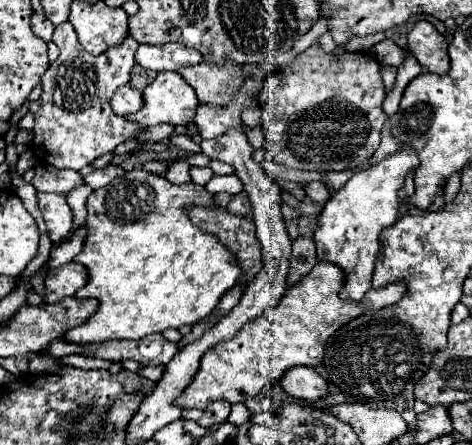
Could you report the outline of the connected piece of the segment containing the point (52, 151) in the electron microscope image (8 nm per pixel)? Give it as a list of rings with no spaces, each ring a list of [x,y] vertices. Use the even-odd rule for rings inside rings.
[[[69,22],[57,26],[51,40],[59,46],[59,58],[41,76],[43,92],[39,96],[41,108],[35,112],[33,152],[43,164],[81,170],[95,158],[113,152],[121,142],[143,130],[141,126],[115,116],[109,104],[115,90],[129,82],[139,44],[133,36],[125,36],[123,44],[109,48],[101,56],[91,56],[79,44]]]

